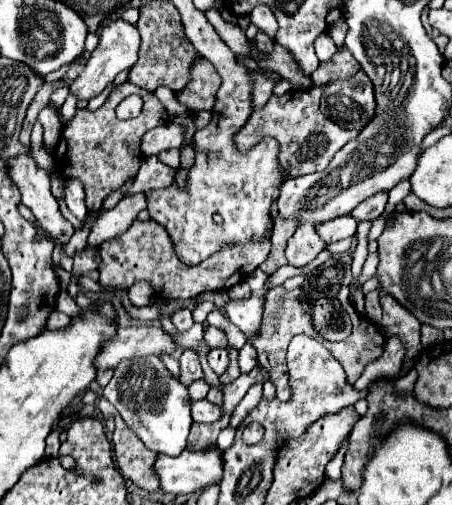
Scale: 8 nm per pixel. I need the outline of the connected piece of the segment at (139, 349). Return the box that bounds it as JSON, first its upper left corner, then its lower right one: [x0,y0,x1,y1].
[94,326,178,370]

